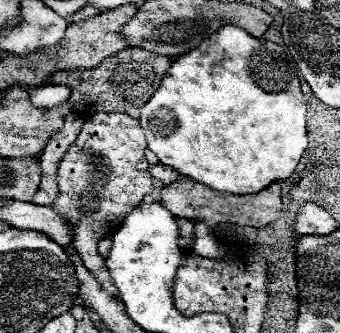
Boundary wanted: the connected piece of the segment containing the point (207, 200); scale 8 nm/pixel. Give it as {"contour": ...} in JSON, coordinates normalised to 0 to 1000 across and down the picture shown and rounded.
{"contour":[[[532,535],[497,559],[479,559],[474,571],[474,613],[515,643],[521,655],[556,655],[585,661],[609,673],[615,685],[632,685],[644,673],[691,673],[691,679],[738,679],[738,685],[774,685],[797,667],[809,667],[826,649],[826,571],[821,553],[797,553],[762,583],[726,583],[726,589],[691,589],[691,583],[656,583],[644,571],[626,571],[591,547],[574,547],[562,535]]]}

